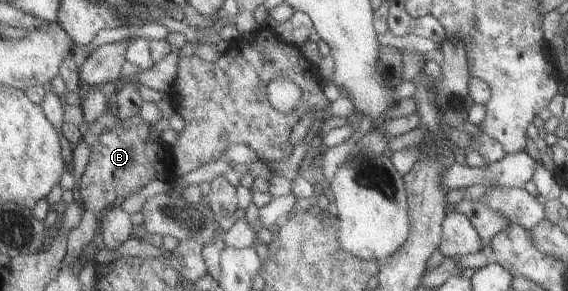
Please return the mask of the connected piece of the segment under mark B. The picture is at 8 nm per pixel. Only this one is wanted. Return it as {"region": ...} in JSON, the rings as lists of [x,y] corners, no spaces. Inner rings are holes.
{"region":[[[112,93],[107,98],[107,105],[116,117],[116,125],[115,128],[104,130],[98,136],[95,145],[91,147],[86,169],[77,179],[86,211],[81,217],[80,225],[73,229],[68,237],[68,248],[63,261],[70,267],[73,267],[73,263],[80,258],[82,249],[93,241],[102,213],[118,204],[130,205],[132,201],[138,199],[140,189],[150,185],[152,181],[173,184],[180,177],[175,172],[171,149],[161,139],[152,139],[149,135],[151,131],[149,123],[136,113],[121,114],[117,108],[117,94]]]}

